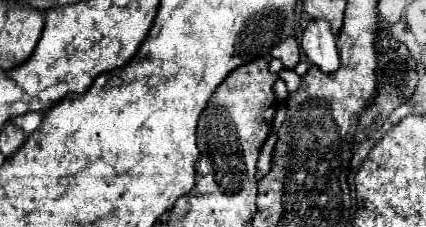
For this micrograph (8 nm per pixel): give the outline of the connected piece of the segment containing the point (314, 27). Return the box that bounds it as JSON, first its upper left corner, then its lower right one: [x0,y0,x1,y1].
[302,19,340,73]

